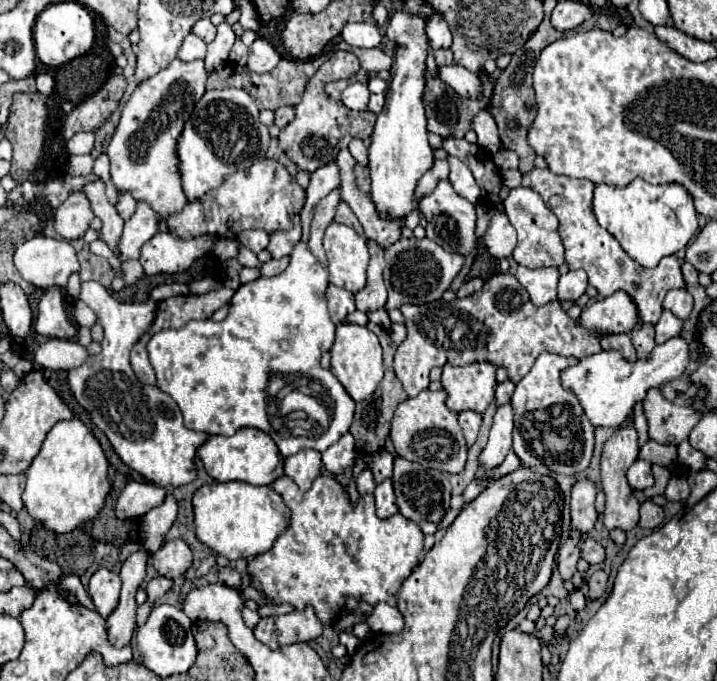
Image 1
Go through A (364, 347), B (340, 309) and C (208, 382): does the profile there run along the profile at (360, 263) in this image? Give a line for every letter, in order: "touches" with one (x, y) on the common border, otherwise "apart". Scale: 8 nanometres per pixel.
A: apart
B: touches (342, 288)
C: touches (325, 253)

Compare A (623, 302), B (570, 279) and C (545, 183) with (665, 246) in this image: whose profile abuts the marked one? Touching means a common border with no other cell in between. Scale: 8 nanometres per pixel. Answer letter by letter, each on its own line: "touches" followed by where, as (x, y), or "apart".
A: apart
B: apart
C: touches (618, 240)

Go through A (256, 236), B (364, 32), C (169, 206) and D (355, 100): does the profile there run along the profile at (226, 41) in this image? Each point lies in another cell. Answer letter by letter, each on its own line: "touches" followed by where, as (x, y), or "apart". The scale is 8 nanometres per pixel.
A: apart
B: apart
C: touches (204, 66)
D: apart

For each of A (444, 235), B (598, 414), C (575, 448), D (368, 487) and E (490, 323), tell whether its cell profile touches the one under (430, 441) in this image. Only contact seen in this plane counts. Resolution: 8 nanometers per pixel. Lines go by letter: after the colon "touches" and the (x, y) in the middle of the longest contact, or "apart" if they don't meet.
A: apart
B: apart
C: apart
D: apart
E: touches (418, 393)

